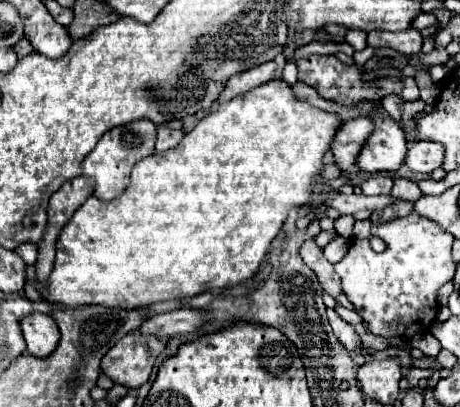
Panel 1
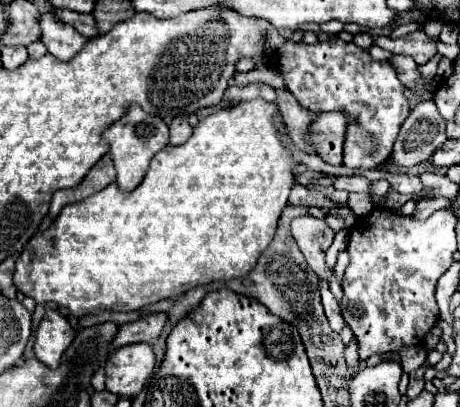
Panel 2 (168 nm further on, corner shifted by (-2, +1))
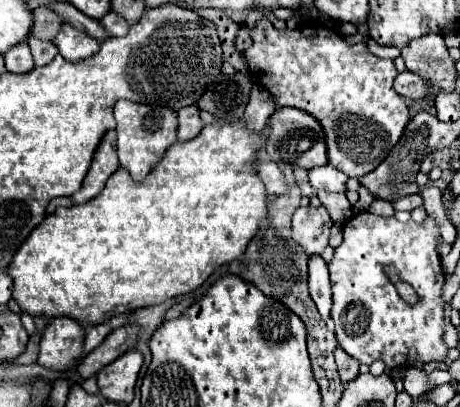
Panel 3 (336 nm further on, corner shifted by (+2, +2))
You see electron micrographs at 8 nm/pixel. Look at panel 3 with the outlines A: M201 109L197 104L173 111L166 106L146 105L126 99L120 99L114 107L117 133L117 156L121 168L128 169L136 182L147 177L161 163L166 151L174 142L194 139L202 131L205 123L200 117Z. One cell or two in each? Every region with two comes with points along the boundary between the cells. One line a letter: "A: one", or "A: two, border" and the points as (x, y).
A: two, border (177, 112), (177, 127), (177, 141)

